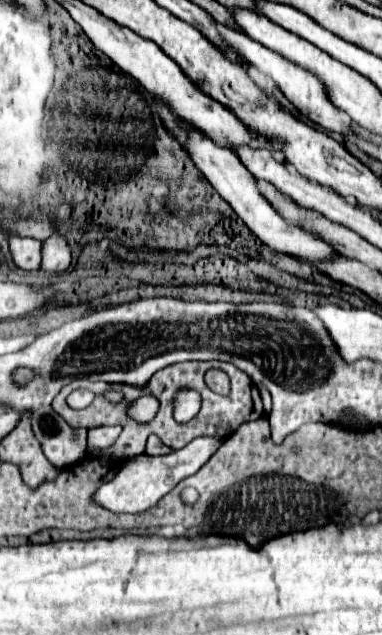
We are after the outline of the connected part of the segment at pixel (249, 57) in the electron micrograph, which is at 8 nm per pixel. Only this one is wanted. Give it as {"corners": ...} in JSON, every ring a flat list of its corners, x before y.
{"corners":[[217,25,217,29,221,31,221,35,225,37,227,45,229,45,229,53,237,53,237,55,243,55,243,59,247,63,251,63,253,67,257,67,259,71,263,71,265,75,269,75,283,91,283,95,299,109,301,115,305,115,307,119,311,119,313,123,317,123,321,129,325,131,331,131,331,133,341,133,341,135,351,135,353,133,353,127,349,123,347,117,343,117,343,111,337,109,331,99,329,99,329,93,327,93,327,87,319,81,319,77,311,75,309,71,303,71,299,65,295,65,293,61,281,57,279,53,267,49,265,45,253,41,251,37,243,35,243,33,237,33,225,25]]}

